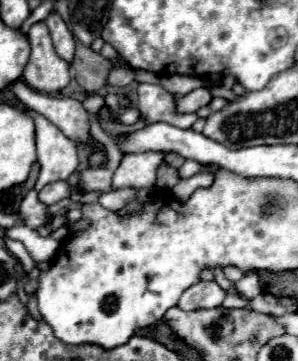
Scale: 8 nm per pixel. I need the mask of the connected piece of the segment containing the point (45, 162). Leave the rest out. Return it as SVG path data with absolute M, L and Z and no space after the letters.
M28 109L36 123L36 147L40 177L34 185L40 191L44 185L54 181L66 181L78 169L78 145L64 137L56 125L52 125L44 115Z

